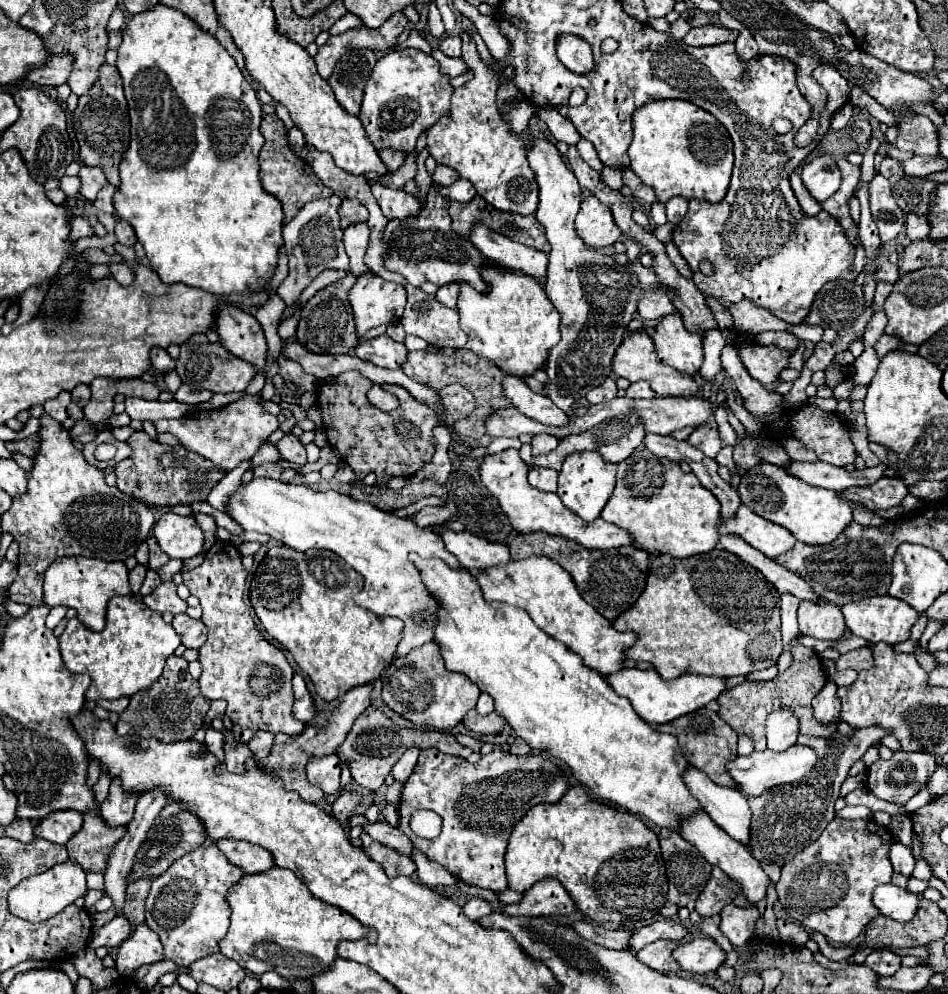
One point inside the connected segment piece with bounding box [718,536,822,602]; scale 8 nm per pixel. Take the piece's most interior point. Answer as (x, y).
(786, 583)

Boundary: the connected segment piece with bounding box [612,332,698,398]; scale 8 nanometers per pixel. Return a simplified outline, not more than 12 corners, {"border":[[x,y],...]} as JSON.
{"border":[[630,332],[614,372],[648,380],[656,396],[696,396],[698,384],[656,360],[652,338]]}

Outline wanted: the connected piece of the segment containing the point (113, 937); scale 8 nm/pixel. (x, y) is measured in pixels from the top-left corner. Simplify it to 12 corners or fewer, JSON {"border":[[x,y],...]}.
{"border":[[116,916],[90,936],[90,946],[116,948],[132,932],[126,918]]}

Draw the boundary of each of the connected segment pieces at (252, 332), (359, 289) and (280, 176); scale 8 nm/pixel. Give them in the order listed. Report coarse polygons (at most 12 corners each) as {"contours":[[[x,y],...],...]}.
{"contours":[[[222,306],[222,346],[264,372],[268,346],[252,314]],[[370,272],[348,300],[356,332],[402,318],[406,290]],[[276,114],[262,118],[260,182],[290,222],[306,202],[332,196],[290,150]]]}

